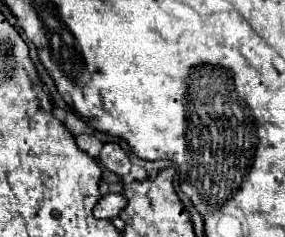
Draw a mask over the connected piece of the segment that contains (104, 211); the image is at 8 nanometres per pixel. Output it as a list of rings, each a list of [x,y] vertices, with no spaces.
[[[112,193],[104,195],[94,207],[94,217],[112,221],[114,217],[118,217],[118,213],[122,211],[124,205],[126,205],[126,199],[122,195],[112,195]]]

